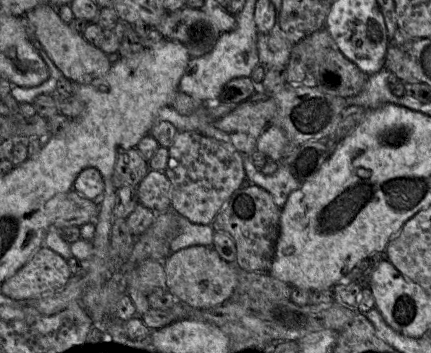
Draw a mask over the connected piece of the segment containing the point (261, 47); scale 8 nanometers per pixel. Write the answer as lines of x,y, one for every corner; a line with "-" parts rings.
279,25
266,34
258,33
257,48
259,65
265,69
285,67
288,64
293,44
286,38

